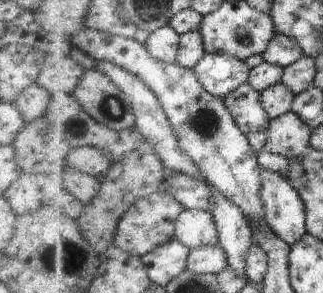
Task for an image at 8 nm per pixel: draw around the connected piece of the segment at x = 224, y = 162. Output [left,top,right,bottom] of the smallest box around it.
[72,28,266,221]

